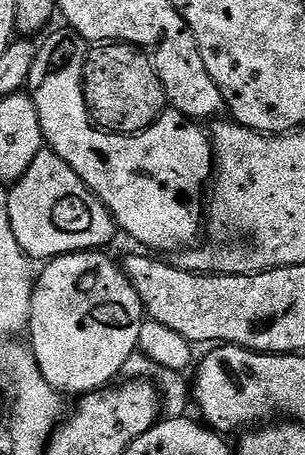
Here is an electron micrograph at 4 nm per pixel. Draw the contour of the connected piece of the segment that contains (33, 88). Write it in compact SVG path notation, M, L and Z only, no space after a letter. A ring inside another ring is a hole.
M51 30L41 40L43 43L38 47L28 84L30 99L36 105L36 113L40 113L40 129L45 146L55 151L77 173L80 181L88 185L90 192L114 216L117 230L121 234L123 231L124 234L131 235L142 246L139 248L149 249L151 252L174 251L173 253L193 248L199 242L198 234L203 234L204 231L202 202L214 173L214 149L211 138L207 132L205 135L198 128L201 126L195 120L173 109L163 111L150 127L138 134L118 135L99 130L91 122L86 111L82 85L82 66L85 65L88 44L75 31L61 30Z

